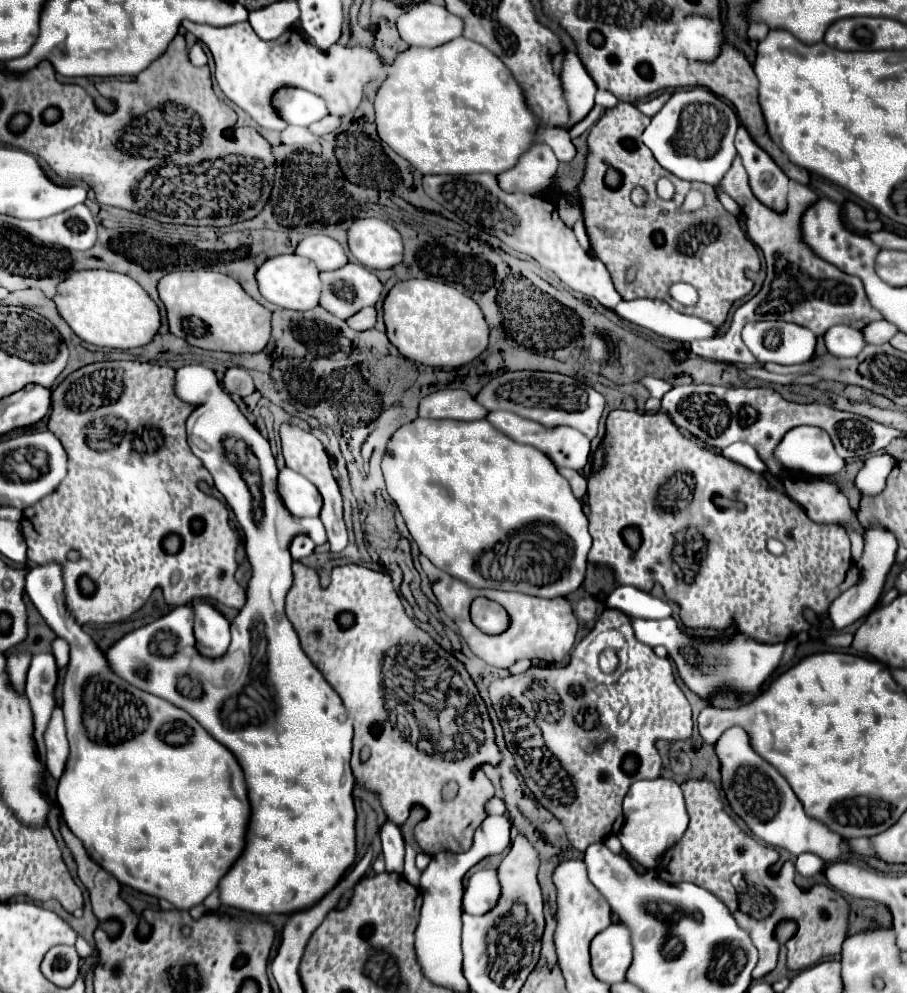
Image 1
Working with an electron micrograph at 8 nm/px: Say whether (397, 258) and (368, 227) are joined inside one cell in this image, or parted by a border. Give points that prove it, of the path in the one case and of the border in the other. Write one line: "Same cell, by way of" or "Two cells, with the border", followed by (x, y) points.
Same cell, by way of (390, 258), (369, 240)

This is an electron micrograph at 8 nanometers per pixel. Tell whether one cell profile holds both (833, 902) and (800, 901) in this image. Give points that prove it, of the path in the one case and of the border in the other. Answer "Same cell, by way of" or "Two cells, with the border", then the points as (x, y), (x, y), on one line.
Same cell, by way of (817, 901)

